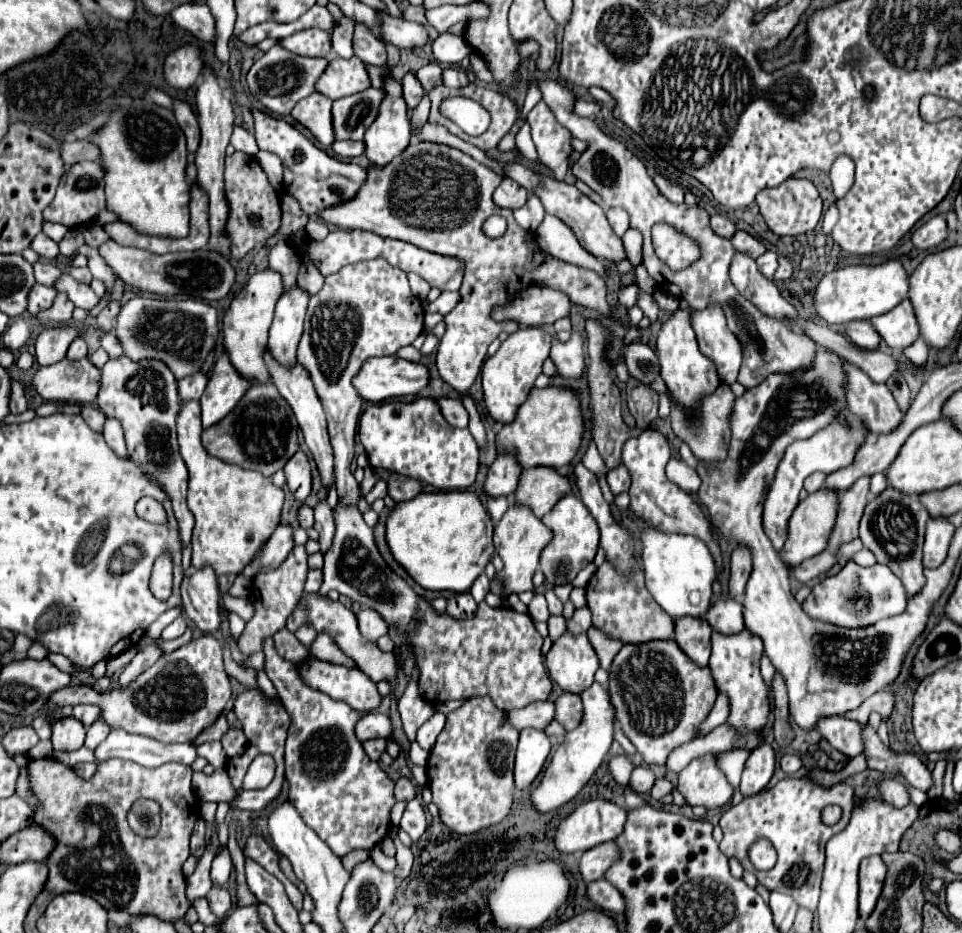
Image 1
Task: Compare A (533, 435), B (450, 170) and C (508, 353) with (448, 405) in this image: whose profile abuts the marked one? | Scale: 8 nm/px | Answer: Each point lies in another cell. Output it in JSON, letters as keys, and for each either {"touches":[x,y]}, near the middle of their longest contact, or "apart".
{"A":"apart","B":{"touches":[466,411]},"C":"apart"}

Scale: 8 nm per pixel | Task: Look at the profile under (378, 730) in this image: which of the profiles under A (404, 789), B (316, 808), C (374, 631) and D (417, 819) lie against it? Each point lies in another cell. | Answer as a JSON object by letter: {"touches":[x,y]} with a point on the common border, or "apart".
{"A":"apart","B":{"touches":[354,730]},"C":"apart","D":"apart"}

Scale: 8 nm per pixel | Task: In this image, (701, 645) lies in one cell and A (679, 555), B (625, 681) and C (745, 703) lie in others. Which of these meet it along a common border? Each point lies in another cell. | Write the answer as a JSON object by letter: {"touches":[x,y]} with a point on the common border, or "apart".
{"A":{"touches":[689,616]},"B":{"touches":[688,656]},"C":{"touches":[710,648]}}

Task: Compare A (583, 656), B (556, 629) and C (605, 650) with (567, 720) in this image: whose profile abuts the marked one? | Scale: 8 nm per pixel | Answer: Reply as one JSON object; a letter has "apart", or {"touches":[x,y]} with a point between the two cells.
{"A":{"touches":[570,692]},"B":"apart","C":"apart"}

